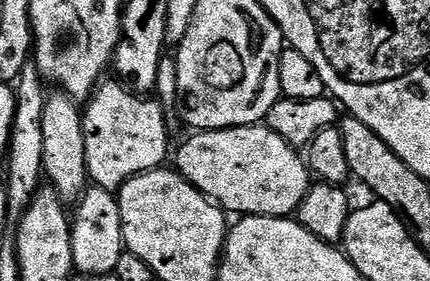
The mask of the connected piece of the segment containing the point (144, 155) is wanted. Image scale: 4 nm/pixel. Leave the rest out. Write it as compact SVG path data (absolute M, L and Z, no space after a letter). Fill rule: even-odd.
M120 82L112 83L102 83L89 97L83 108L81 125L87 146L87 170L90 181L99 188L120 190L131 178L144 172L152 172L166 163L165 155L169 152L169 128L165 125L167 112L162 108L160 99L146 98L144 95L129 91Z

